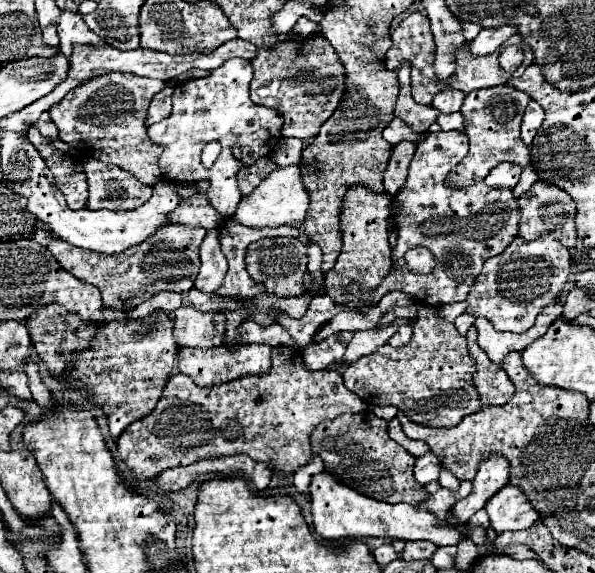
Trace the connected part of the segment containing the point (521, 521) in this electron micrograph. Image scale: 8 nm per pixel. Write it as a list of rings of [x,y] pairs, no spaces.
[[[514,485],[502,487],[494,497],[488,499],[484,509],[490,517],[490,527],[498,535],[504,531],[524,531],[540,517],[538,511],[528,503],[526,495]]]

